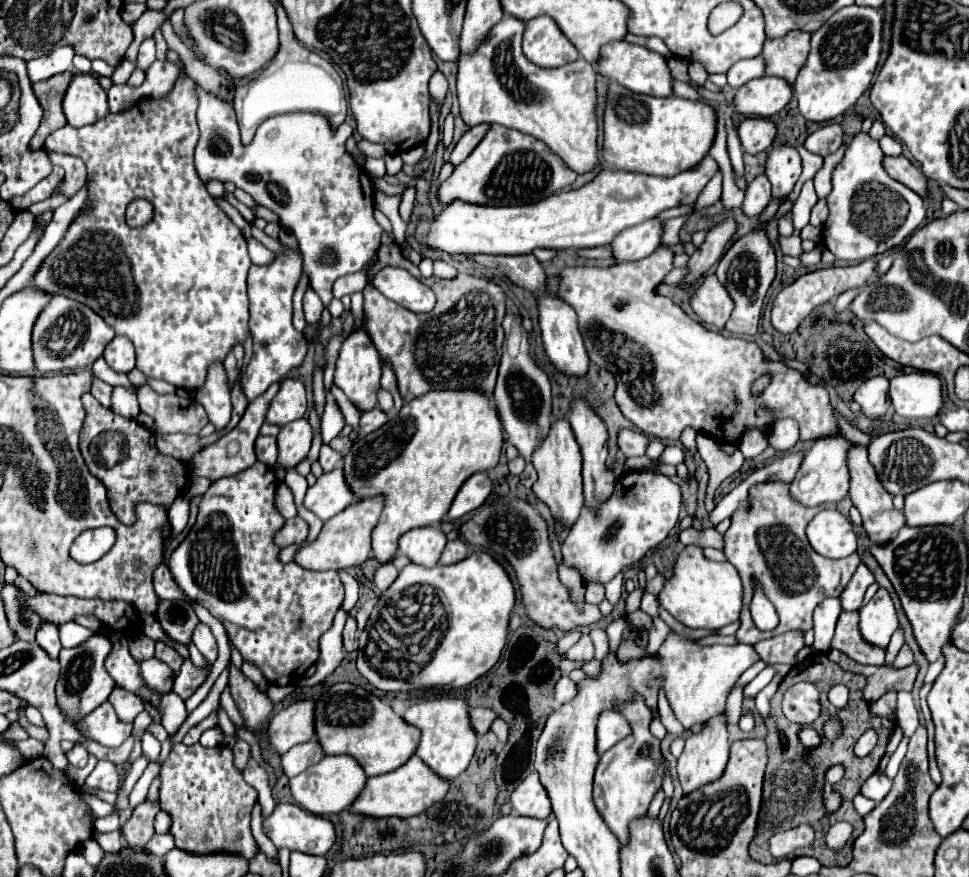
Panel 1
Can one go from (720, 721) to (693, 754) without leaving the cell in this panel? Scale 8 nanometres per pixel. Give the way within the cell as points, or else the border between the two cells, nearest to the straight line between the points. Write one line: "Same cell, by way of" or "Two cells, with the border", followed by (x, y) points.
Same cell, by way of (711, 741)

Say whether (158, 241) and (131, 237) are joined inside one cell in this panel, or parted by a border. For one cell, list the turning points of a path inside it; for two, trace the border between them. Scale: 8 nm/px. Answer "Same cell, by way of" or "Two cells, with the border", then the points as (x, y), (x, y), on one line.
Same cell, by way of (153, 235)

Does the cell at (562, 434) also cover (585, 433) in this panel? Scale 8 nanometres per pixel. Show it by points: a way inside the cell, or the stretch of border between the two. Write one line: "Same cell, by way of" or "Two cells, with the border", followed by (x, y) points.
Two cells, with the border (566, 418), (568, 419), (568, 422), (570, 422), (571, 424), (576, 442), (578, 442), (579, 444), (581, 455), (583, 458), (582, 476), (585, 507)

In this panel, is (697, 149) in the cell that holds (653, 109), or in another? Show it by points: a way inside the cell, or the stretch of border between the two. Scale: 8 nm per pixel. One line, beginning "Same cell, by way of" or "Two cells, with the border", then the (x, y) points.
Same cell, by way of (661, 131), (691, 139)

